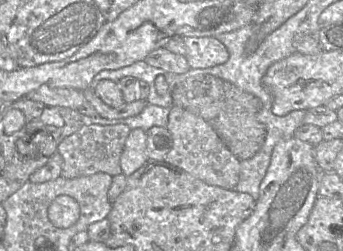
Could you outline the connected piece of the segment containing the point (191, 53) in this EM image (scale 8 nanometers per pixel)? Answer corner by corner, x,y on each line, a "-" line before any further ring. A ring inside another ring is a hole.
216,37
183,38
186,46
186,58
190,68
203,69
224,64
229,59
225,45

